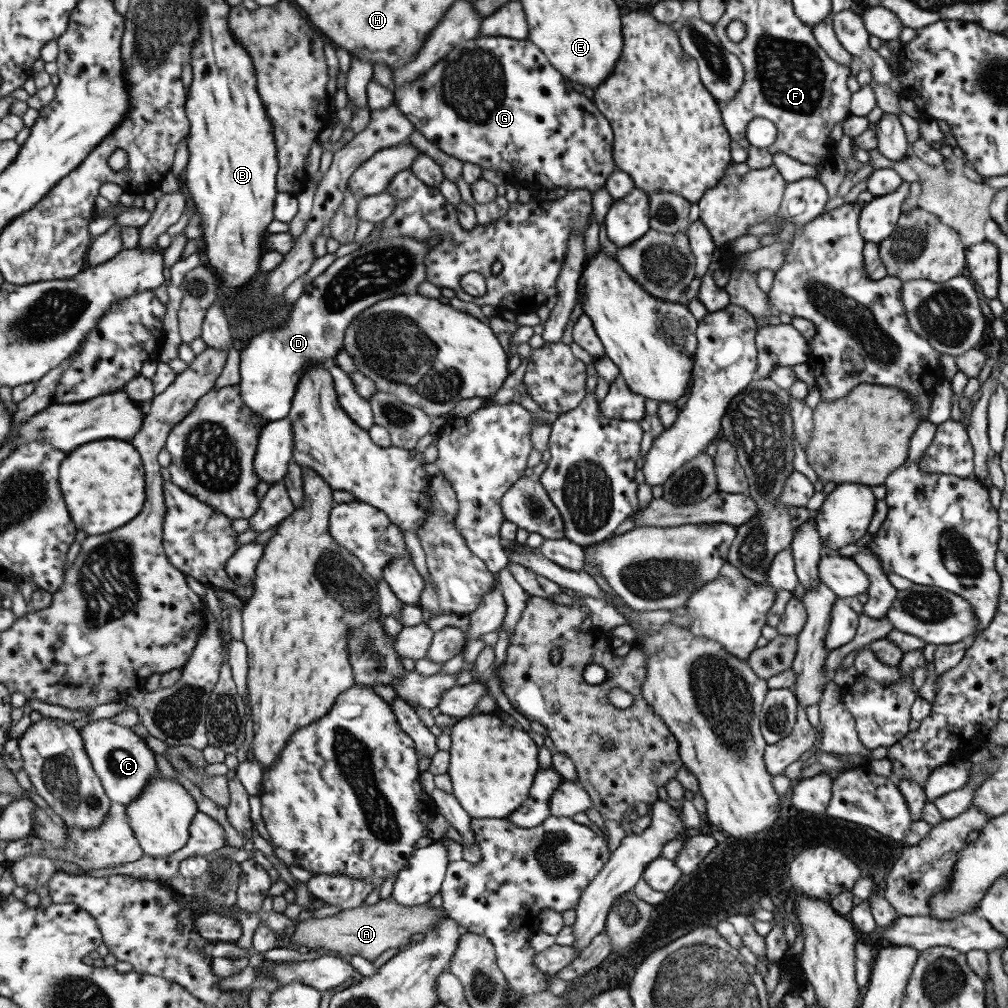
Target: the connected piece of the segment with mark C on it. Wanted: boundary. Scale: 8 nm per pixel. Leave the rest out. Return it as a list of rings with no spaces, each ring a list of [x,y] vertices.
[[[108,718],[92,720],[80,728],[79,732],[86,754],[108,798],[124,806],[138,798],[149,778],[158,771],[153,752],[145,740],[132,732],[130,727],[114,724]]]

